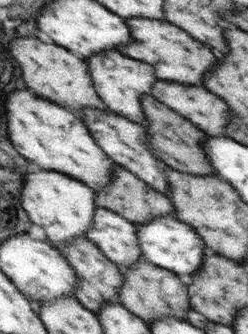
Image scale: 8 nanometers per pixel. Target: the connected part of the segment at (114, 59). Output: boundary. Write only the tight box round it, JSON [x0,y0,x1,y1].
[86,50,159,125]

